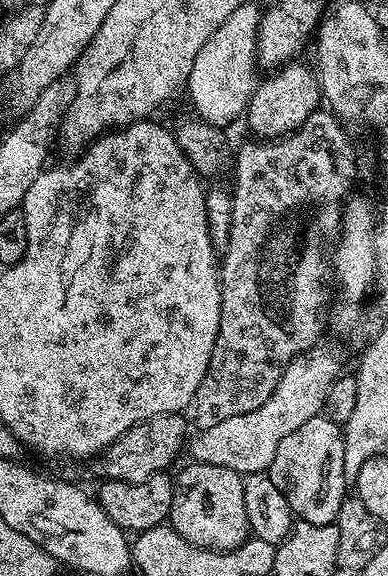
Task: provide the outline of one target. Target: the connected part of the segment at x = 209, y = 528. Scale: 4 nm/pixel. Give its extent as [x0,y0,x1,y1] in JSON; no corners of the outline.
[168,462,251,551]

